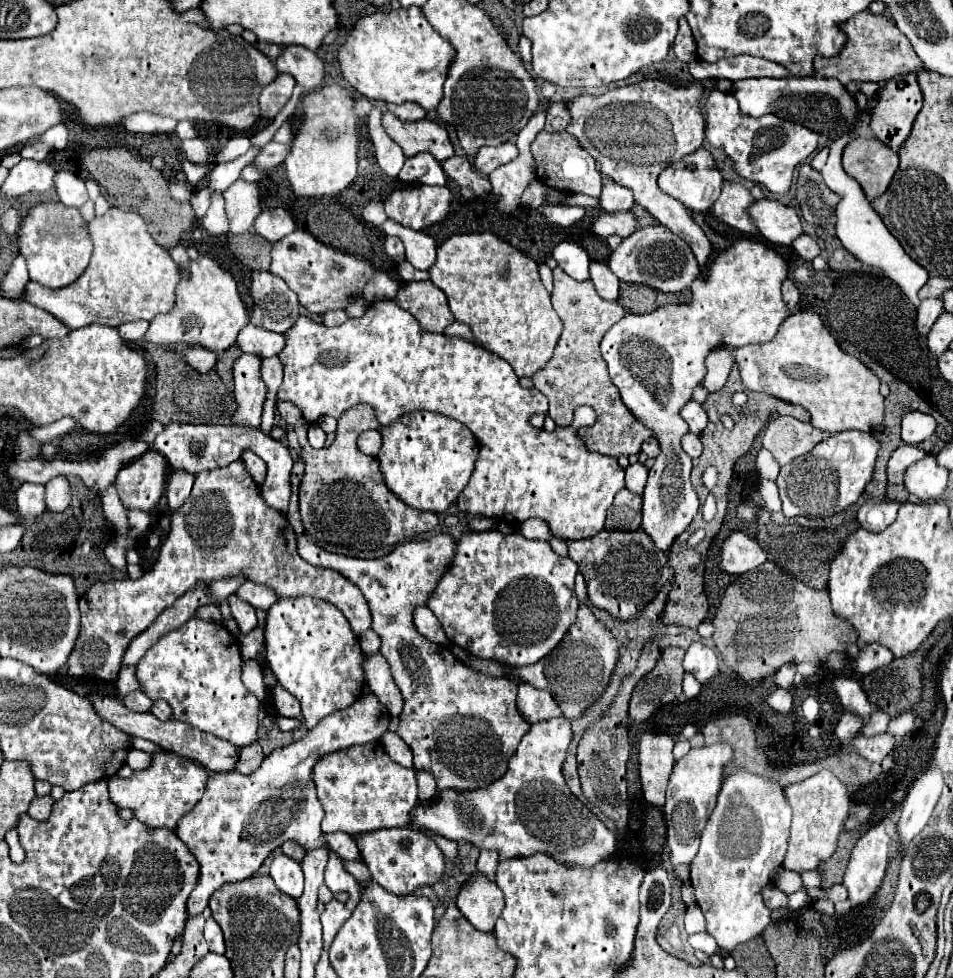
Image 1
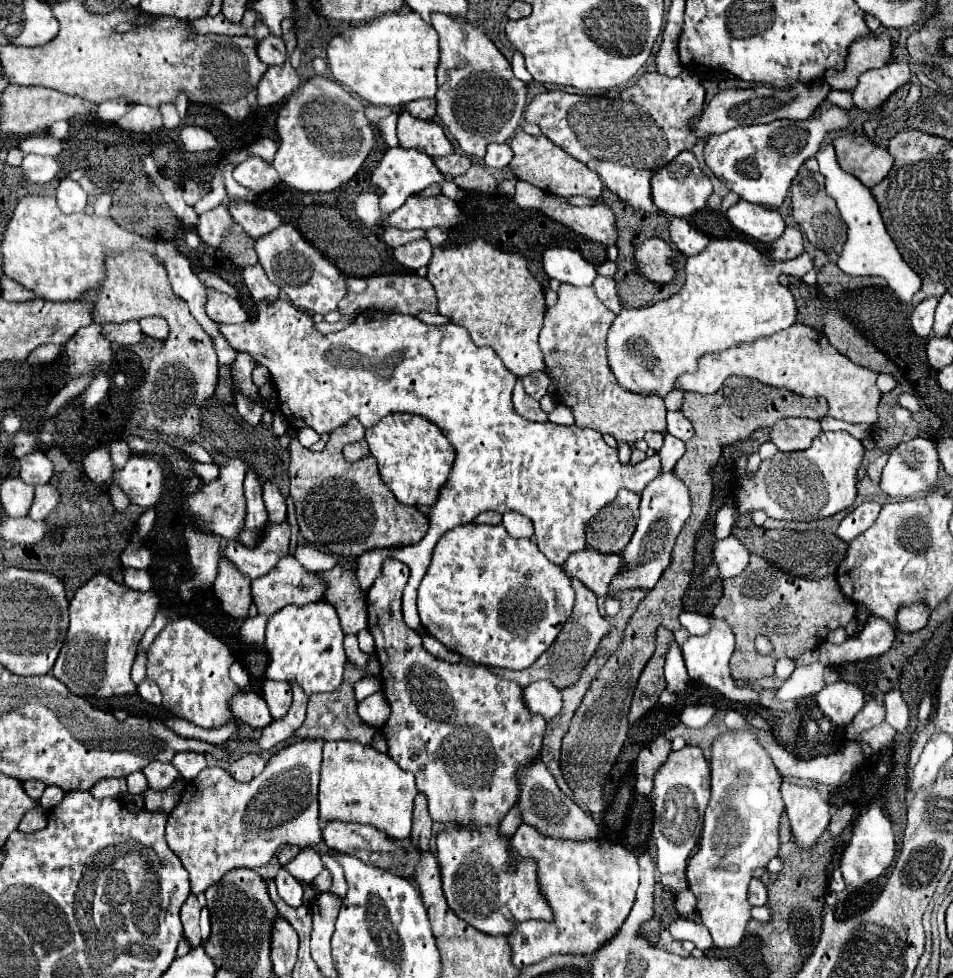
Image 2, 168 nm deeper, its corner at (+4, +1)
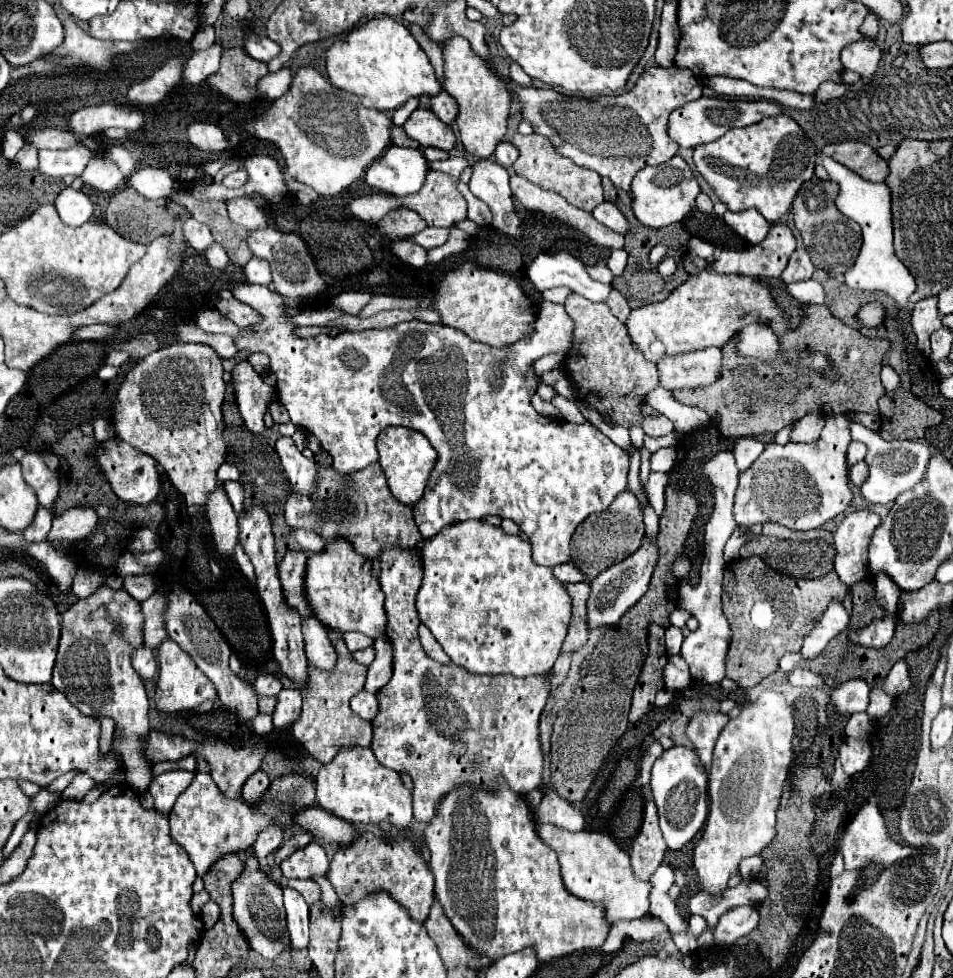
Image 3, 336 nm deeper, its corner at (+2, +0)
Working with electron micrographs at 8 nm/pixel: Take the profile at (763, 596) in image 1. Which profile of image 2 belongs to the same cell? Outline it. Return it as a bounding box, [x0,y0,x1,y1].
[713,554,855,680]

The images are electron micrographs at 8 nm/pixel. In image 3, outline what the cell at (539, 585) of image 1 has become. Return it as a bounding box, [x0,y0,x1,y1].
[417,521,571,677]

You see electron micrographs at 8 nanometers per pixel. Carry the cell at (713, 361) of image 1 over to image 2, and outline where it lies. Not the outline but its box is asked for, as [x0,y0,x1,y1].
[675,322,881,424]

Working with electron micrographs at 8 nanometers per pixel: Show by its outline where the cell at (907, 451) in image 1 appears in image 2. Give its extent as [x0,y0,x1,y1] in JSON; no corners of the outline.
[867,454,889,482]

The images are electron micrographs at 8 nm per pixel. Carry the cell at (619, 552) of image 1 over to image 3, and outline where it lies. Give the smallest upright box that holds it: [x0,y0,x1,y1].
[553,563,585,585]

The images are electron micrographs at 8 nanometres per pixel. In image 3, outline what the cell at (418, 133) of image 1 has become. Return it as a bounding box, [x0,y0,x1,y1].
[403,109,455,151]

